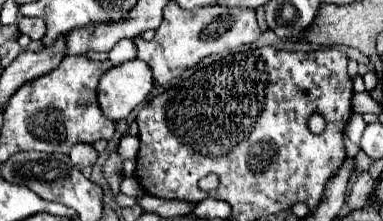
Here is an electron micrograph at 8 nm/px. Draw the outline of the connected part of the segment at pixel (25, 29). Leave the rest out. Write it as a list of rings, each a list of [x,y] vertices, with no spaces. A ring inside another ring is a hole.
[[[20,18],[18,30],[20,34],[30,36],[32,40],[40,40],[46,34],[46,24],[42,22],[42,18]]]

